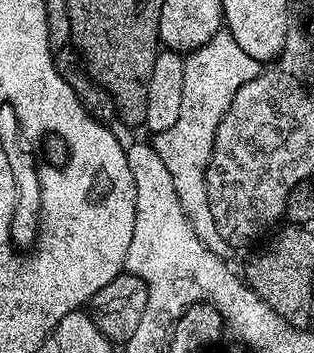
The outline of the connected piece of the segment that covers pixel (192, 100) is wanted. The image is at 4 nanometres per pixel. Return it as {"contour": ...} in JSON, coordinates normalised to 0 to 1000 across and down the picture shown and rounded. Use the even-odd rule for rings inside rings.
{"contour":[[[704,79],[669,113],[656,113],[656,125],[643,125],[586,164],[580,309],[567,314],[567,343],[532,368],[500,377],[490,391],[503,445],[516,450],[516,465],[529,465],[529,487],[541,487],[554,510],[554,535],[567,544],[567,567],[580,575],[592,623],[605,623],[605,646],[618,646],[631,680],[643,680],[643,691],[656,691],[656,703],[682,714],[682,725],[717,737],[736,734],[745,700],[707,680],[707,657],[694,657],[694,635],[682,635],[682,601],[669,601],[669,567],[656,555],[656,487],[682,419],[682,385],[694,374],[694,351],[707,351],[707,329],[720,329],[732,306],[732,283],[758,272],[758,249],[771,249],[771,238],[796,238],[796,227],[809,227],[831,207],[831,176],[809,170],[809,159],[793,159],[758,127],[758,113],[745,113],[745,102],[726,93],[723,82]]]}

